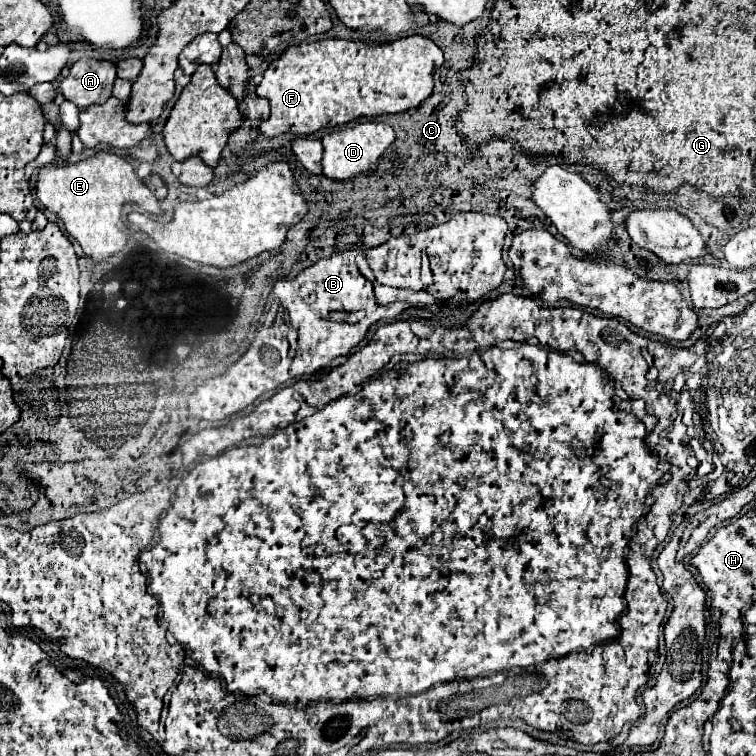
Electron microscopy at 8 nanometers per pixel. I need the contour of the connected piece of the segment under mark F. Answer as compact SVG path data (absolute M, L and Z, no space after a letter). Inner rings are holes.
M411 35L393 43L355 43L345 39L323 39L313 45L289 47L279 59L275 59L263 75L261 85L255 89L259 97L265 97L271 105L271 117L261 123L259 131L267 137L283 133L311 135L325 127L345 125L361 117L405 113L419 107L433 93L433 75L443 65L443 51L427 37Z

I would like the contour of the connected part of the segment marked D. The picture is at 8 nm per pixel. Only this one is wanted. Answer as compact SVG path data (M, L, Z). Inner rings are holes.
M357 121L339 131L333 131L323 137L323 175L333 181L349 181L357 175L367 175L377 169L379 157L395 141L395 131L387 123L375 121Z

